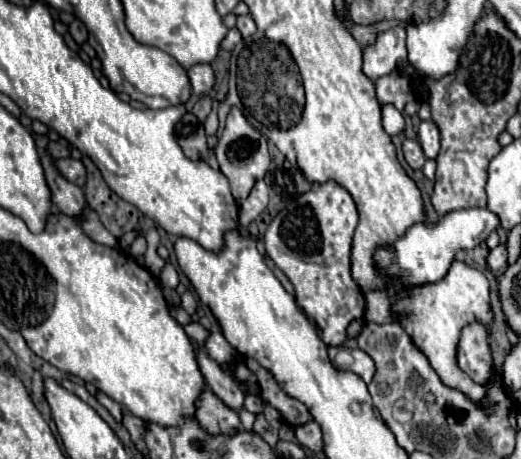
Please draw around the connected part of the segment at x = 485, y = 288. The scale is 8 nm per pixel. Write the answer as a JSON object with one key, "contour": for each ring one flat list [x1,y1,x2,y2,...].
{"contour":[[453,261,449,273,445,275,445,281,439,281,437,285,423,285,421,289,411,289,399,295,399,301,393,309,399,315,401,327,427,355,431,367,447,387,465,393,471,401,485,397,487,385,473,385,473,381,469,381,469,377,465,377,465,373,457,369,457,337,463,325,467,325,469,321,491,323,493,319,489,305,489,281,481,271,471,269,461,261]]}

